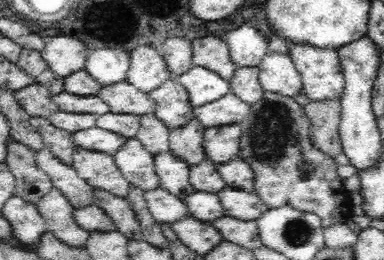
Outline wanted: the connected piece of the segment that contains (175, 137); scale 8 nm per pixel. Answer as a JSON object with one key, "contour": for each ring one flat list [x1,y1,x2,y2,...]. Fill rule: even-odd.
{"contour":[[194,119,184,127,176,127,169,133,169,151,190,166,204,161,203,135,205,127]]}

